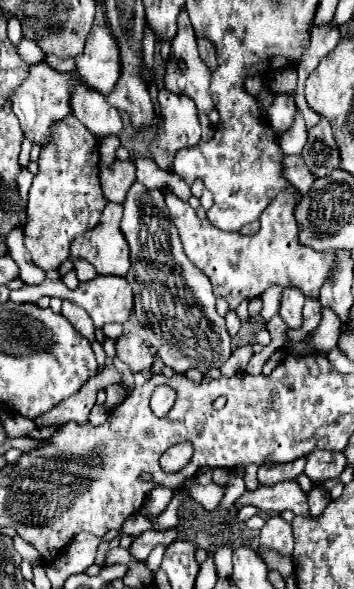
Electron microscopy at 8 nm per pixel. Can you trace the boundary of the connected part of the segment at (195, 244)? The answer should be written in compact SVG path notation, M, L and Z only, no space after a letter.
M172 191L166 193L166 205L170 209L170 219L176 223L184 253L188 259L208 275L214 295L224 295L230 309L236 309L240 301L260 297L268 285L278 283L282 287L296 285L306 297L316 297L324 279L328 277L328 267L332 267L332 255L314 251L298 239L298 221L294 217L294 203L288 195L274 199L260 215L260 231L256 235L242 235L232 231L220 231L208 219L200 219L196 211L180 201Z

